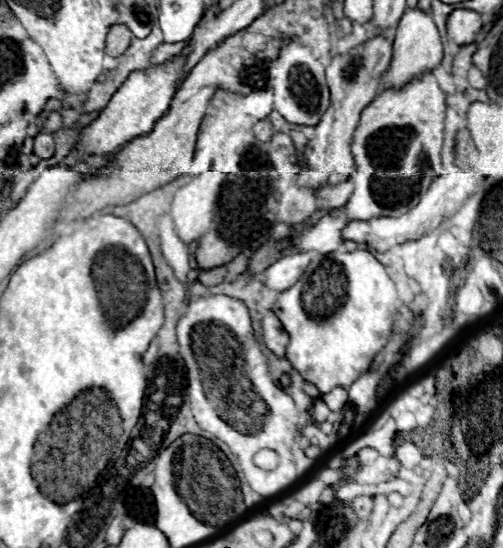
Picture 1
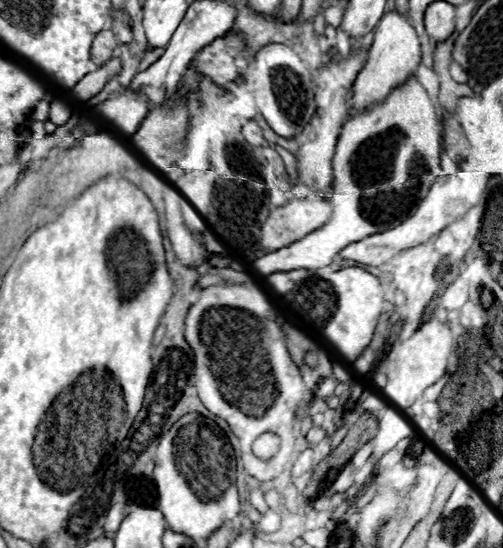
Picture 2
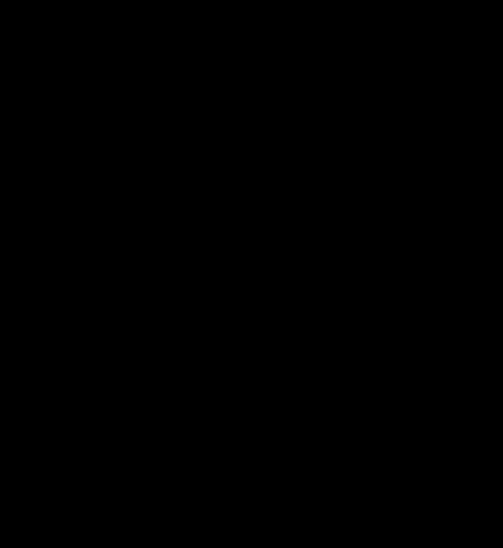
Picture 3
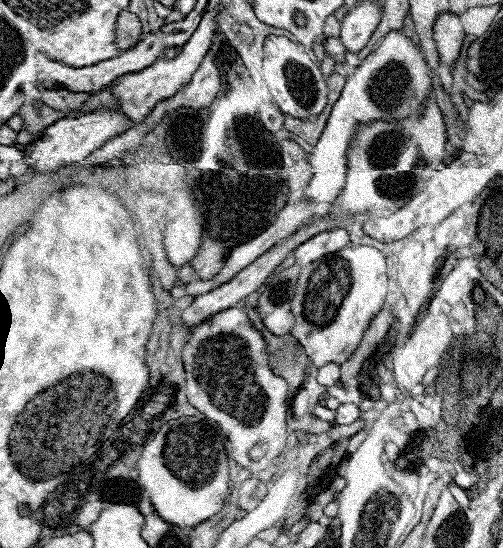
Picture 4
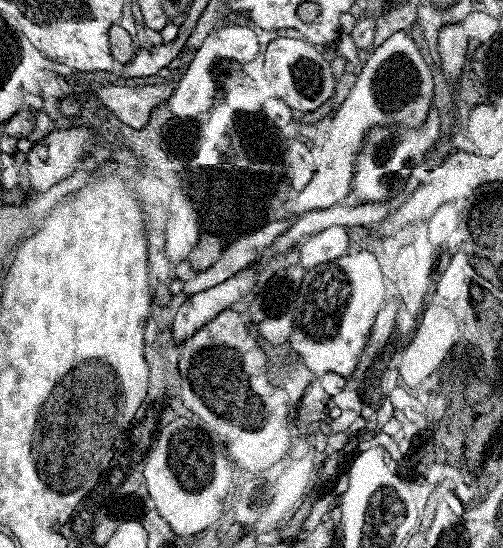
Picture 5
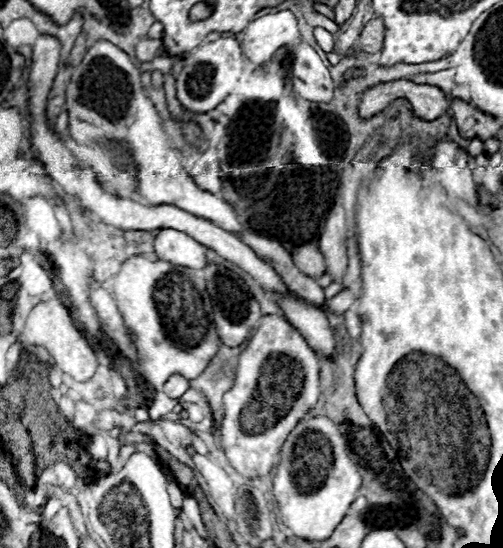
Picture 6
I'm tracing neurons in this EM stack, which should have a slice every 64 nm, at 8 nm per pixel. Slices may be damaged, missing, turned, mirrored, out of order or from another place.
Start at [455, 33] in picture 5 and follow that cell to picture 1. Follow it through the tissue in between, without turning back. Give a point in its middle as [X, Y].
[463, 25]

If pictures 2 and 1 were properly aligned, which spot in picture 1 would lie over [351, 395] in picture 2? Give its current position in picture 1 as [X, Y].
[345, 424]

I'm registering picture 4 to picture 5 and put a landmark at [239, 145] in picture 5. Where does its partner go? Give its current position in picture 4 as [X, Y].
[239, 147]

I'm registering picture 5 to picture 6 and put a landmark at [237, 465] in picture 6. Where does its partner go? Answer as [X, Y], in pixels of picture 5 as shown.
[270, 459]

